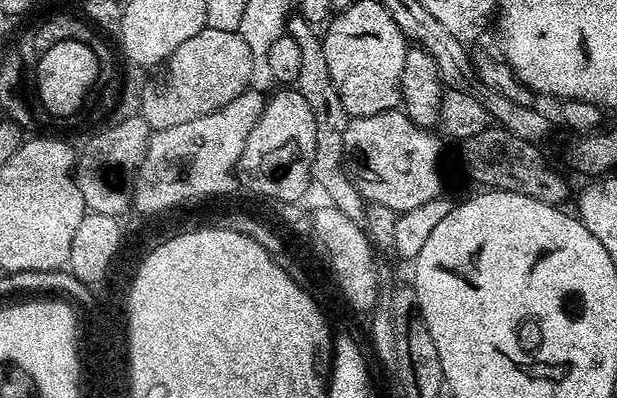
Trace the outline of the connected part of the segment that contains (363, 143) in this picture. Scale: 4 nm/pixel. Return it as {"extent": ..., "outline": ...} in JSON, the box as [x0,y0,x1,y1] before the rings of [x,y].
{"extent":[345,109,440,215],"outline":[[[399,109],[350,118],[345,131],[345,147],[353,153],[355,149],[353,177],[364,202],[384,205],[398,215],[440,196],[439,141],[435,135],[414,125]]]}

